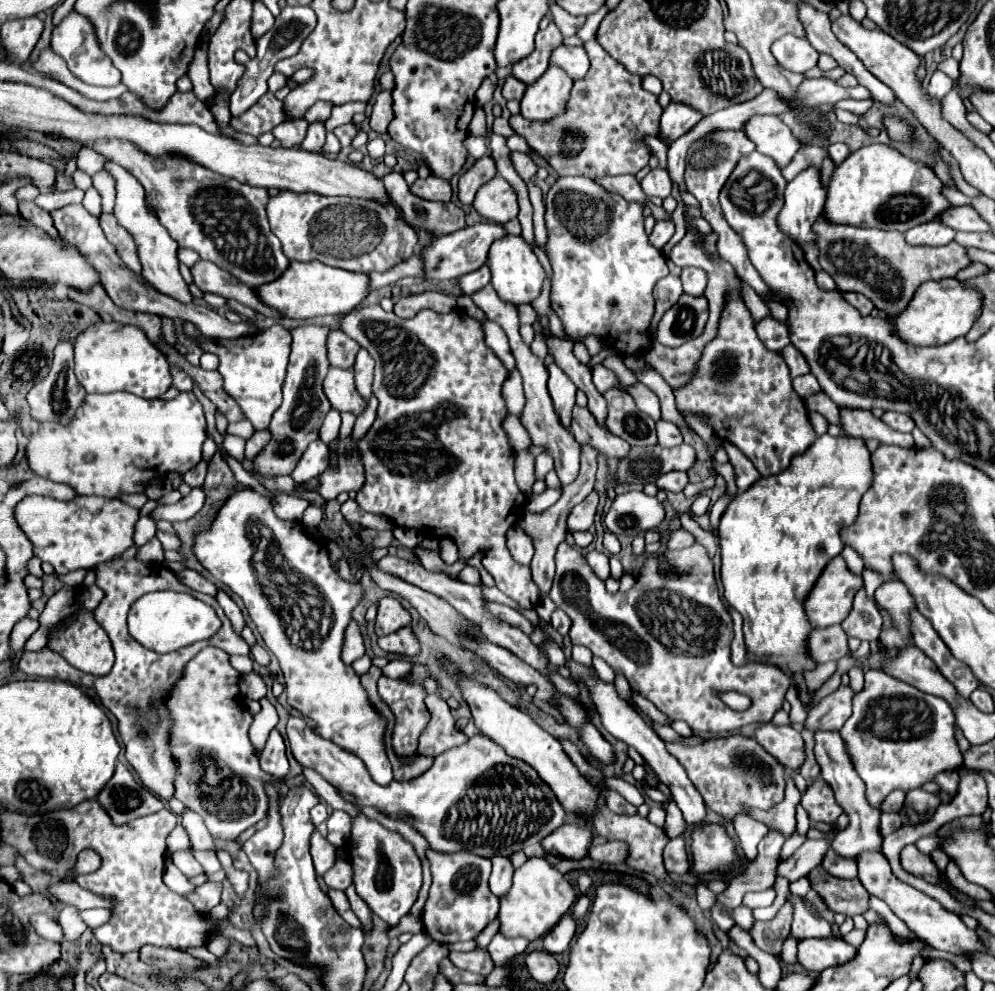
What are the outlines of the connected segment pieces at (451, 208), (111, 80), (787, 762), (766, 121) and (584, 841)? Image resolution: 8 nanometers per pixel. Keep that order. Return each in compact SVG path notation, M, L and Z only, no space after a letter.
M390 171L382 181L388 189L388 195L396 201L408 223L426 227L428 231L436 231L438 235L448 235L466 227L464 211L460 207L456 207L454 203L436 203L412 195L402 173Z
M70 13L52 33L52 47L54 51L66 61L68 69L72 75L76 75L80 81L88 85L98 85L98 87L114 87L120 83L120 71L112 65L112 61L100 51L100 45L94 35L92 23L88 23L86 17L78 13Z
M764 723L754 731L756 741L788 769L794 771L804 763L804 741L790 725Z
M774 115L752 117L746 123L744 131L750 137L750 141L756 143L756 151L772 157L780 169L784 169L800 149L800 141Z
M564 823L542 841L548 853L556 853L564 859L584 859L592 845L592 829L586 825Z

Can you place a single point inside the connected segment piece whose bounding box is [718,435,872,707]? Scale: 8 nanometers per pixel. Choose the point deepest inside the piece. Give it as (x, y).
(776, 537)

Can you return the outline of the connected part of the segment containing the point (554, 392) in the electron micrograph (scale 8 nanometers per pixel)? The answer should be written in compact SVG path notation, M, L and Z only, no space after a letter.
M548 365L548 371L550 371L548 391L554 401L554 409L560 417L561 424L569 429L572 421L572 407L574 407L578 389L558 365Z

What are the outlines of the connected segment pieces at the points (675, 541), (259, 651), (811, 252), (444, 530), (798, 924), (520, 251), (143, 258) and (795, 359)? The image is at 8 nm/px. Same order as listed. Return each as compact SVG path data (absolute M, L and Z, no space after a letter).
M676 527L668 533L668 541L666 541L666 549L684 549L694 545L696 539L690 531L686 531L684 527Z
M254 645L254 647L250 649L250 655L252 655L252 659L254 659L258 665L262 665L262 667L268 667L268 665L270 665L270 655L268 655L268 651L262 649L260 645Z
M810 167L786 185L784 207L778 213L780 231L784 231L784 235L788 235L804 251L804 259L808 259L808 265L814 271L820 271L820 263L818 263L818 249L816 249L816 233L812 231L812 225L824 209L824 199L826 199L826 193L824 193L824 187L820 181L820 171L816 167Z
M370 305L370 307L362 307L356 309L348 315L342 317L342 325L340 329L352 337L360 347L364 347L372 359L376 361L376 371L374 371L374 395L380 401L378 407L378 417L374 421L374 425L368 429L368 433L360 439L360 455L366 467L366 483L364 487L358 491L356 495L356 503L360 503L360 507L368 513L376 513L376 515L386 515L388 519L392 519L398 527L410 527L420 531L420 525L424 525L426 533L440 535L440 537L450 537L454 539L456 547L458 547L458 555L460 559L468 561L470 557L474 557L474 553L482 553L482 567L494 577L496 587L506 593L508 597L512 597L514 601L518 601L524 609L534 609L540 601L540 593L536 589L536 583L532 581L530 575L530 567L524 567L520 563L516 563L506 547L506 531L520 519L524 505L526 505L526 495L520 491L520 487L514 481L514 449L508 443L506 431L502 427L502 421L508 415L506 409L506 401L502 397L502 385L508 379L508 371L502 365L502 361L494 355L492 349L486 347L484 343L484 333L482 327L476 319L472 319L470 315L466 315L462 309L450 311L450 313L436 313L436 311L418 311L412 319L400 319L394 313L386 313L380 305Z
M788 895L786 899L792 901L792 907L794 907L794 923L792 923L792 933L798 935L800 939L806 939L806 937L832 937L832 927L826 919L820 919L820 917L814 917L804 901L800 897L794 897L794 895Z
M506 235L498 241L494 241L490 247L488 265L492 271L492 287L496 289L500 299L504 299L506 303L512 303L512 305L532 303L540 295L546 273L538 261L538 257L532 253L530 245L522 237Z
M108 161L108 163L104 163L104 169L116 181L116 207L114 207L114 217L118 219L120 225L124 225L124 229L132 235L132 239L136 243L138 257L140 257L140 263L142 263L142 275L144 275L144 279L150 285L154 285L154 289L158 289L160 293L170 295L170 297L174 297L180 303L190 303L192 301L190 289L188 289L186 281L182 279L182 275L178 271L178 259L176 259L178 243L160 225L158 217L148 211L146 199L144 199L144 187L140 187L138 179L134 175L130 175L124 167L116 165L116 163L110 163Z
M792 345L784 347L784 351L782 351L782 357L784 357L784 361L786 361L786 363L788 363L788 367L790 367L790 375L792 378L800 377L800 375L806 375L806 373L810 373L808 361L804 359L804 355L802 355L800 351L796 351L796 347L792 347Z

